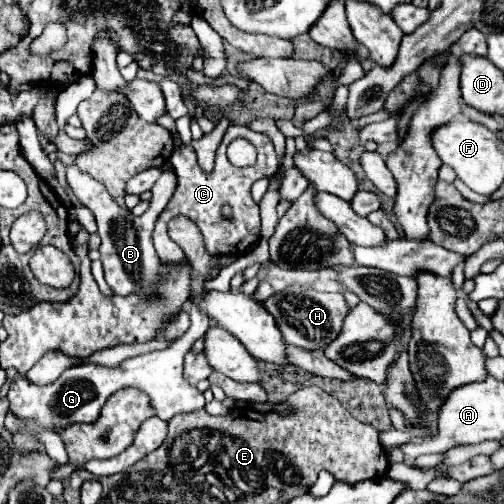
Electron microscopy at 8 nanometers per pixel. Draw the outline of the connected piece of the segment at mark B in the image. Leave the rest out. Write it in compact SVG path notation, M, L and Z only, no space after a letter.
M74 164L68 166L66 178L68 184L72 188L72 192L76 194L76 198L96 216L98 222L98 236L102 240L100 244L100 260L104 266L104 274L106 274L106 282L112 288L112 292L116 296L130 296L130 294L138 294L142 300L154 300L158 298L158 284L160 284L160 272L162 272L162 264L160 258L156 256L154 244L152 244L152 230L154 230L154 222L158 218L158 214L166 208L168 200L172 198L172 192L176 190L176 176L164 166L162 168L164 174L160 176L160 180L154 184L152 188L152 202L150 208L140 216L140 218L130 218L128 220L128 210L122 210L106 192L106 188L94 180L92 176L80 172Z

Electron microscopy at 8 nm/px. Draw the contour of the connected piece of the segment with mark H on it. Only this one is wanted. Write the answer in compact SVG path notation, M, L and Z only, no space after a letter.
M290 288L286 292L274 294L264 302L264 306L274 316L282 338L288 340L288 344L294 344L306 350L324 348L324 344L330 344L332 338L336 338L336 332L340 332L340 324L348 312L348 306L342 294L302 290L302 288Z

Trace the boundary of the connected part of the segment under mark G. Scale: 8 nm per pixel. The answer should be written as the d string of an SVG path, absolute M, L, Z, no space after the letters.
M194 306L188 308L190 314L190 328L188 332L174 340L168 348L140 354L134 358L124 360L118 368L106 368L96 364L79 364L68 368L56 382L46 386L36 386L26 380L26 376L16 376L10 384L8 400L10 410L20 416L24 422L28 418L36 418L42 426L48 430L56 430L58 426L72 424L72 422L92 422L100 414L100 408L104 406L104 400L122 388L136 388L144 392L150 398L150 408L160 420L170 420L176 414L190 414L200 408L204 408L204 396L196 386L190 386L182 378L182 364L186 352L192 348L192 344L204 336L204 332L210 326L210 320Z

